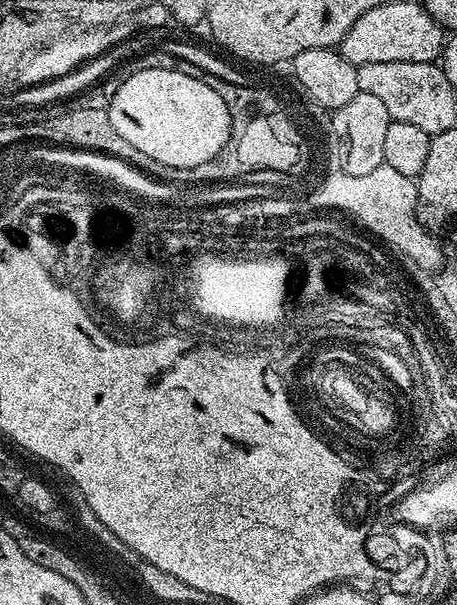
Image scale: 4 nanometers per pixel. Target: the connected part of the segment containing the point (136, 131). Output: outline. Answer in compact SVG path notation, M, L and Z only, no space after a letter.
M145 69L129 77L112 97L111 106L106 108L106 113L109 121L113 121L113 129L117 129L117 133L121 133L121 137L125 137L125 141L129 141L133 149L141 149L141 153L146 153L171 169L190 169L203 165L221 154L231 137L229 109L220 94L205 85L204 81L166 69Z

